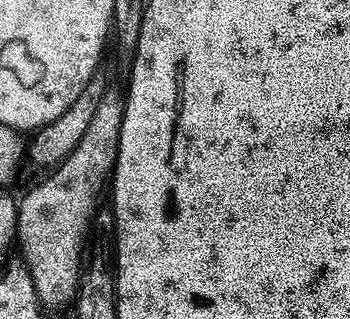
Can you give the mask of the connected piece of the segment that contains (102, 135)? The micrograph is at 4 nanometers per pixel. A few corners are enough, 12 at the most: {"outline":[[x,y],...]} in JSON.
{"outline":[[124,98],[19,199],[22,265],[48,303],[77,294],[116,169]]}

